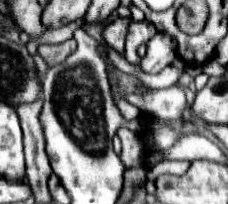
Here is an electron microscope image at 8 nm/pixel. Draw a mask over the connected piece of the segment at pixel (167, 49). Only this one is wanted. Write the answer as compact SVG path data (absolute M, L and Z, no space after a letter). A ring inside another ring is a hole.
M155 34L147 42L147 54L139 62L139 70L145 74L157 74L175 60L175 38L169 34Z

